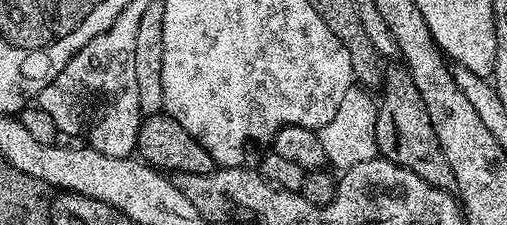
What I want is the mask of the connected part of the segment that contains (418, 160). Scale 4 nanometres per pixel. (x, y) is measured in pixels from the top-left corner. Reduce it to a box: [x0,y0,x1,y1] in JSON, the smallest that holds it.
[376,63,455,190]

